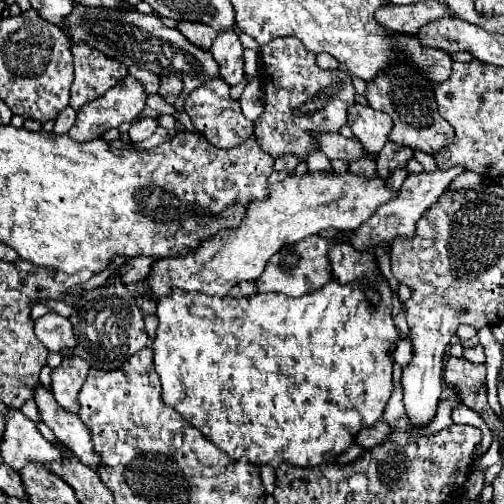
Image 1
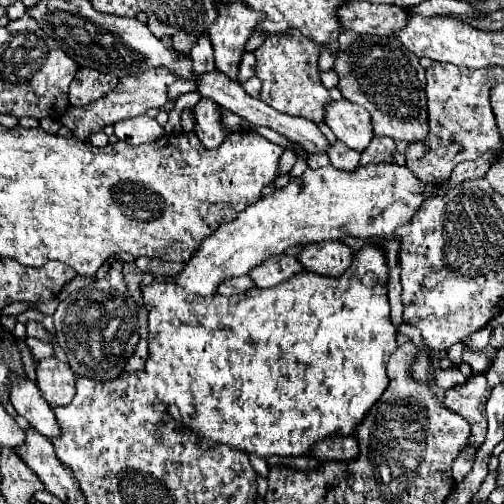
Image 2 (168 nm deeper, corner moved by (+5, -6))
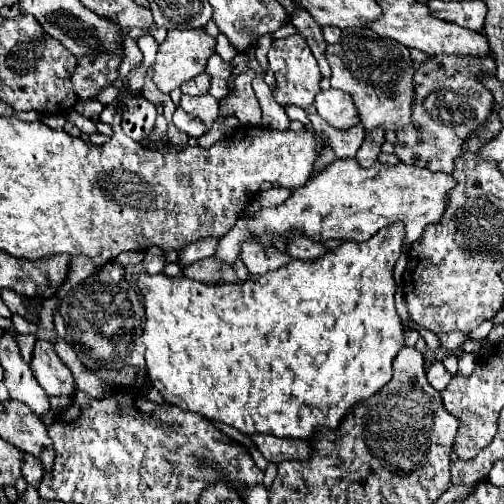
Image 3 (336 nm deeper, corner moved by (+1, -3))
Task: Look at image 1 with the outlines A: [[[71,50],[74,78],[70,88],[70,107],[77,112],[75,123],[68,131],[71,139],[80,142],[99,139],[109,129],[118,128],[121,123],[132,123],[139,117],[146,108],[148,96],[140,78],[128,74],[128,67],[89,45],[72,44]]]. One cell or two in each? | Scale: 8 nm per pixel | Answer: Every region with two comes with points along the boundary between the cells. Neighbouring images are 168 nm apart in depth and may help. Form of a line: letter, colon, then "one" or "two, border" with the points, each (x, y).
A: two, border (128, 74), (98, 97), (83, 104), (76, 110)

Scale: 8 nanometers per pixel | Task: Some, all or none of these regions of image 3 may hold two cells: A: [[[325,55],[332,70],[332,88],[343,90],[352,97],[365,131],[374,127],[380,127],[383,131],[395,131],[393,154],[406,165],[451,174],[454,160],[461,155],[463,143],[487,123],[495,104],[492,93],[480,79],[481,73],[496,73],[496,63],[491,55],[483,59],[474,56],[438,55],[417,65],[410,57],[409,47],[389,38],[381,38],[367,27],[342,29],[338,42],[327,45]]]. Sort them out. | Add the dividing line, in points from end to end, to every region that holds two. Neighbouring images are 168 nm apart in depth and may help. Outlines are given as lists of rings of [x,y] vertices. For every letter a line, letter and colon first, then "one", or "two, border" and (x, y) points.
A: two, border (417, 65), (412, 79), (414, 93), (410, 119), (403, 126), (397, 127), (394, 130)

